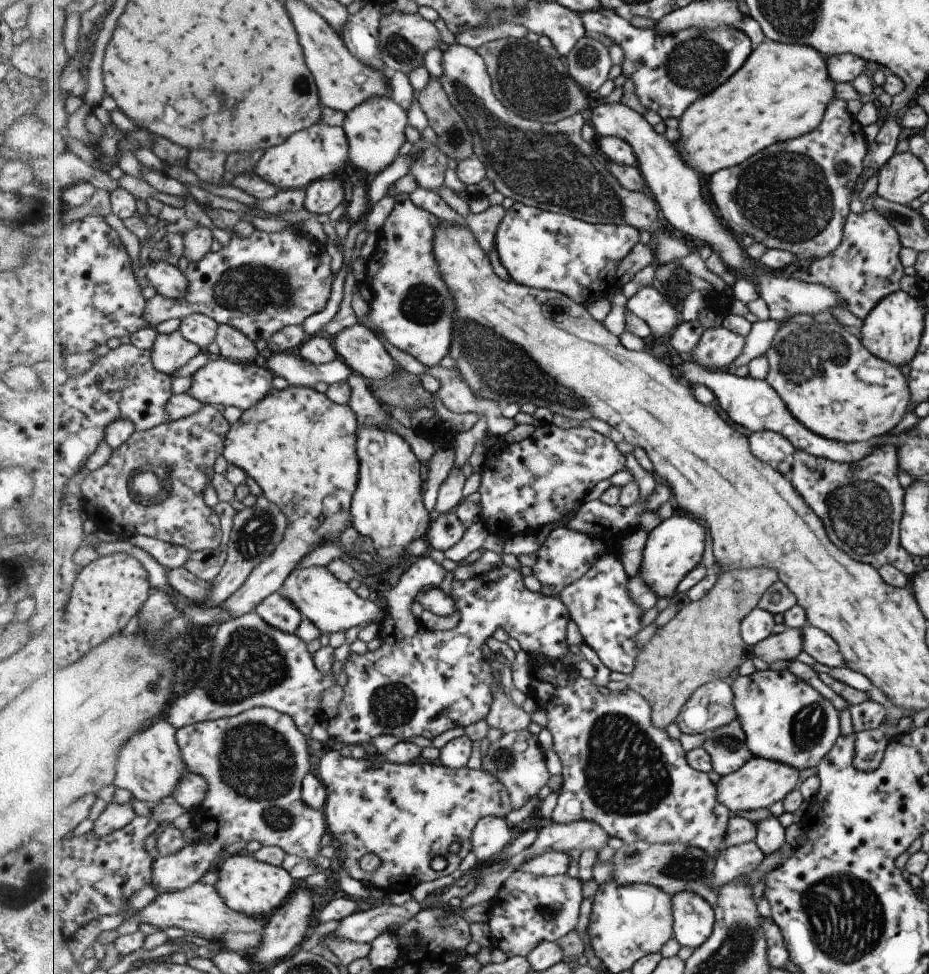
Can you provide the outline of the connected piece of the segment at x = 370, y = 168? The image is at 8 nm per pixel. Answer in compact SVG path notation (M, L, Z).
M391 97L375 98L348 113L348 120L343 128L347 129L351 142L352 166L372 176L378 176L399 159L402 146L408 142L406 130L410 126L408 112Z

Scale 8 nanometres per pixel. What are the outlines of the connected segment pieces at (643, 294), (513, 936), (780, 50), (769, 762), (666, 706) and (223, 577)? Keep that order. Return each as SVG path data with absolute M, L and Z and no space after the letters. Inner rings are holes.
M652 285L642 288L635 297L629 300L627 307L632 313L635 313L638 317L646 321L651 332L655 336L658 336L658 338L671 336L683 322L679 305L672 300L667 292L662 294L662 292L658 292Z
M518 870L499 892L499 896L492 901L488 924L493 933L493 943L509 957L532 955L544 942L558 942L568 936L580 924L580 910L584 904L584 884L570 874L555 876L537 876Z
M768 39L753 52L748 63L727 84L704 96L680 118L682 138L676 142L680 154L707 182L718 172L741 166L774 144L795 140L816 131L828 104L835 99L836 82L831 80L826 57L806 44L787 44Z
M755 757L747 766L739 772L726 776L718 782L719 798L726 804L731 812L749 811L760 808L770 808L776 802L786 801L802 785L800 769L790 764L784 764L765 757Z
M770 566L719 569L716 587L706 598L682 606L668 624L659 628L656 637L640 650L636 671L629 677L629 689L640 692L653 707L655 724L668 728L706 684L730 677L746 656L742 622L756 608L771 588L780 582L779 569Z
M265 493L256 497L255 505L246 506L244 510L240 510L235 517L234 529L230 537L229 560L220 576L213 581L214 590L212 590L210 598L206 602L198 602L198 604L206 606L206 608L212 608L212 606L216 608L216 606L224 605L234 594L237 594L242 589L242 586L250 579L250 576L276 552L276 548L286 538L288 528L288 516Z

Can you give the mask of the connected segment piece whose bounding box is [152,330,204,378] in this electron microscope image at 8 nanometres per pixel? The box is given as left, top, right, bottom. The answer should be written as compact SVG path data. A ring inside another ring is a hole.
M180 330L169 335L159 334L152 350L156 368L172 378L204 351L187 340Z

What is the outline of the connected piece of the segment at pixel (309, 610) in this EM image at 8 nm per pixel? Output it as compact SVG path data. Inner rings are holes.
M327 566L298 568L292 572L281 591L288 600L292 600L300 608L305 619L312 620L322 633L330 635L337 632L345 633L370 622L380 625L387 615L386 610L380 608L376 598L364 600L356 590L352 590L350 584L341 580Z

